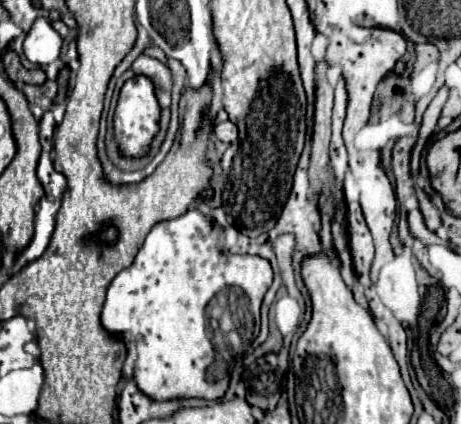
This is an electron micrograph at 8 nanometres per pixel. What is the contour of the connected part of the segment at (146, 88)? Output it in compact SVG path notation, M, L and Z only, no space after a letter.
M147 76L129 78L119 92L119 100L113 116L113 138L119 146L121 156L125 158L147 156L149 146L159 132L159 118L161 118L161 106L157 102L153 82Z

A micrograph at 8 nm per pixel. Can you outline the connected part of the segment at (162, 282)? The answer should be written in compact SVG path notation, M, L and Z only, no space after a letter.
M197 204L189 206L183 216L153 226L135 262L119 272L107 290L101 324L127 346L135 342L137 360L133 364L133 382L145 396L153 396L153 400L223 398L235 362L259 336L259 308L273 282L271 264L261 256L223 252L217 246L221 232L223 228Z

